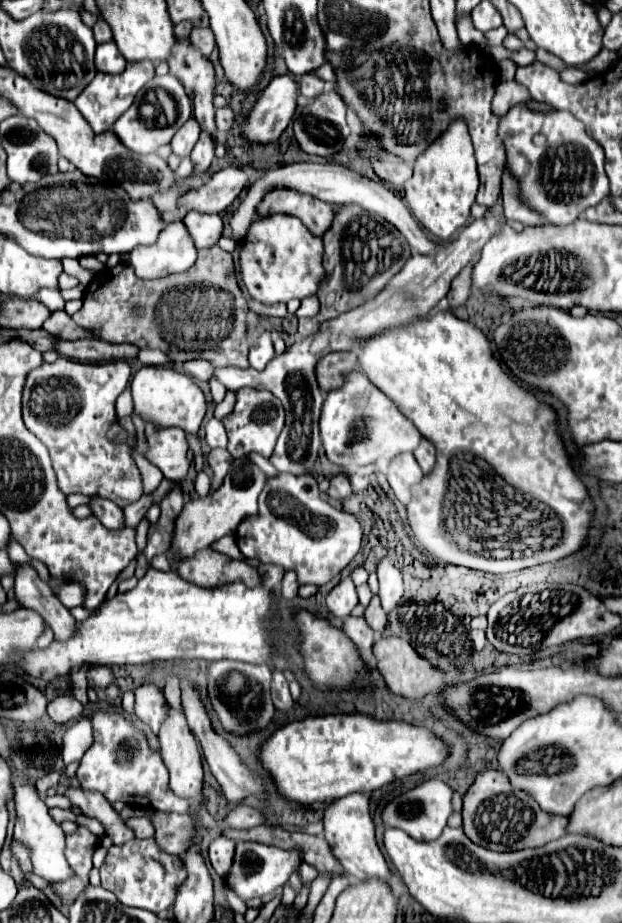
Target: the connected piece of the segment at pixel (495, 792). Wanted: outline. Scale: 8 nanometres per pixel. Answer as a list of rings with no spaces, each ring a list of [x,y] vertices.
[[[499,770],[481,772],[463,796],[463,830],[479,846],[495,852],[513,852],[523,848],[539,848],[567,834],[569,818],[549,814],[525,792],[511,786],[507,774]]]

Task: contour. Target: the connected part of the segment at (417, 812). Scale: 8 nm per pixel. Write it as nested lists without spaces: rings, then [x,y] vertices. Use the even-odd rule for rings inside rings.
[[[427,780],[421,786],[405,792],[405,794],[397,796],[393,802],[389,802],[383,810],[383,822],[385,822],[385,826],[405,830],[415,840],[425,840],[425,842],[437,840],[441,836],[443,828],[447,826],[447,820],[453,814],[451,798],[453,798],[453,790],[445,782]]]

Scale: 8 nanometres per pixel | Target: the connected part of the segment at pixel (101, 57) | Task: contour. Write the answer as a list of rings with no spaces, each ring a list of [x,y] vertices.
[[[105,42],[97,46],[95,66],[97,66],[97,72],[121,74],[127,66],[127,60],[119,54],[119,48],[115,46],[115,42]]]

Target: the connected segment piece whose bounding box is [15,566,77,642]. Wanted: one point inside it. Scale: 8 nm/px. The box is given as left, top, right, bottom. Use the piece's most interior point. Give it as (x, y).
(31, 591)

